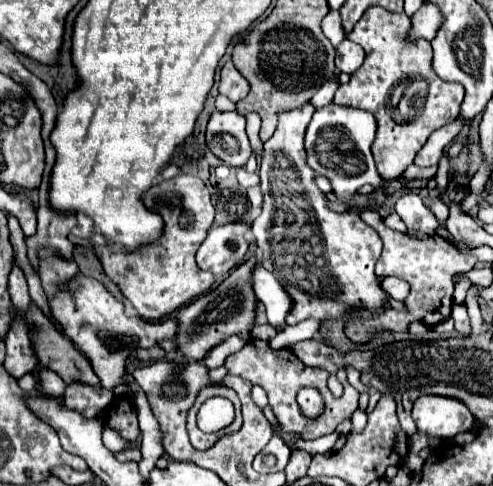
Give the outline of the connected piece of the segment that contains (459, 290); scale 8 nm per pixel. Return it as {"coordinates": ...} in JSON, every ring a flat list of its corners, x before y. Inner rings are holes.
{"coordinates":[[466,278,457,279,454,286,453,302,457,304,463,303,471,285,472,283]]}

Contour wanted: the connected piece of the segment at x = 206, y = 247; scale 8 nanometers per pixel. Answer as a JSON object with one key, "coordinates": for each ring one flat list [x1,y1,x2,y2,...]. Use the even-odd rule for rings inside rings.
{"coordinates":[[227,223,209,229,207,239,197,251,197,265,203,271,211,271,215,275,215,283,221,283,231,269,243,261,249,247,245,231,245,223]]}

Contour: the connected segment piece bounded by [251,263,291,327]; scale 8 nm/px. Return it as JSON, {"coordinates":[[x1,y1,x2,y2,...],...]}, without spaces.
{"coordinates":[[255,263,251,283,257,299,263,301,263,305,267,307,269,325,271,327,285,325,285,317,291,309,291,299,287,291,281,287,281,283,275,279,275,275,271,275,265,267,261,267,261,263]]}

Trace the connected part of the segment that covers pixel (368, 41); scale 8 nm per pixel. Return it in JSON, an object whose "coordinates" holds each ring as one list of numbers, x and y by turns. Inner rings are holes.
{"coordinates":[[369,7,347,35,365,49,365,63,347,85,339,85,333,103,373,113,377,119,377,137,371,147,379,175,385,181,396,180,413,163,415,153,425,145,427,137,451,123,459,115,463,87,459,83,441,81,431,69,431,45,425,39,407,43,403,35,411,31,411,19,405,13,391,13,383,7],[405,93,415,93,411,105,405,105]]}

